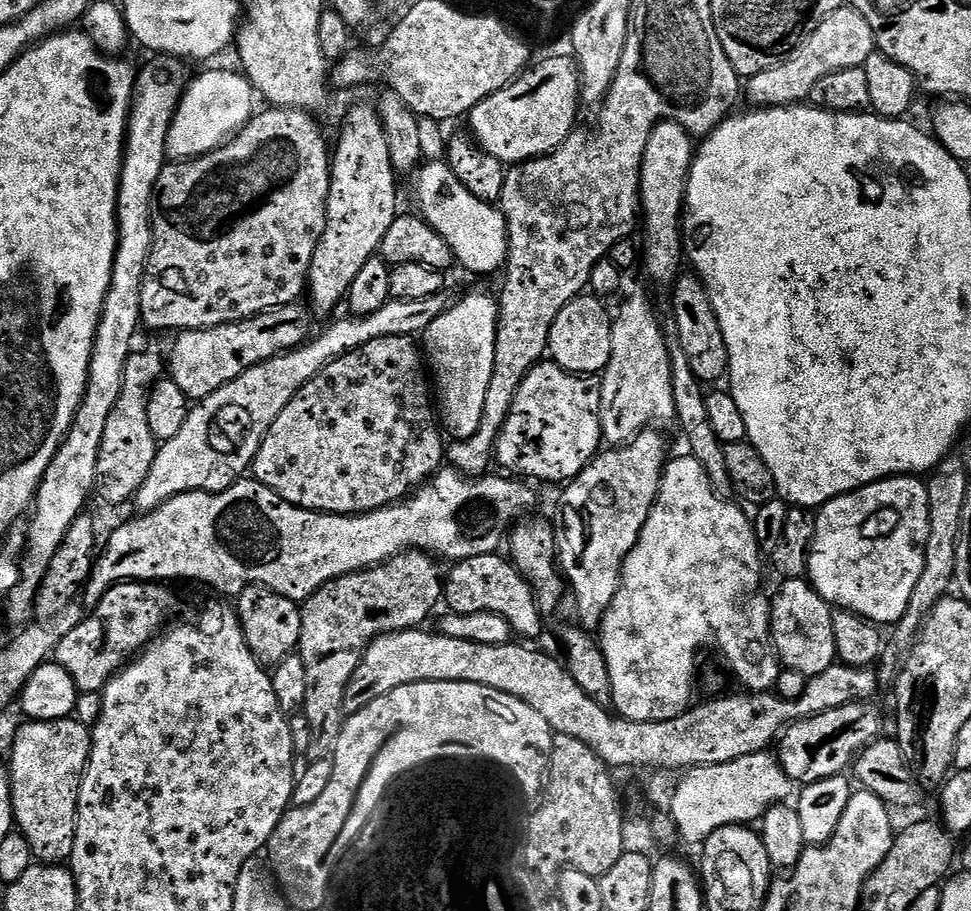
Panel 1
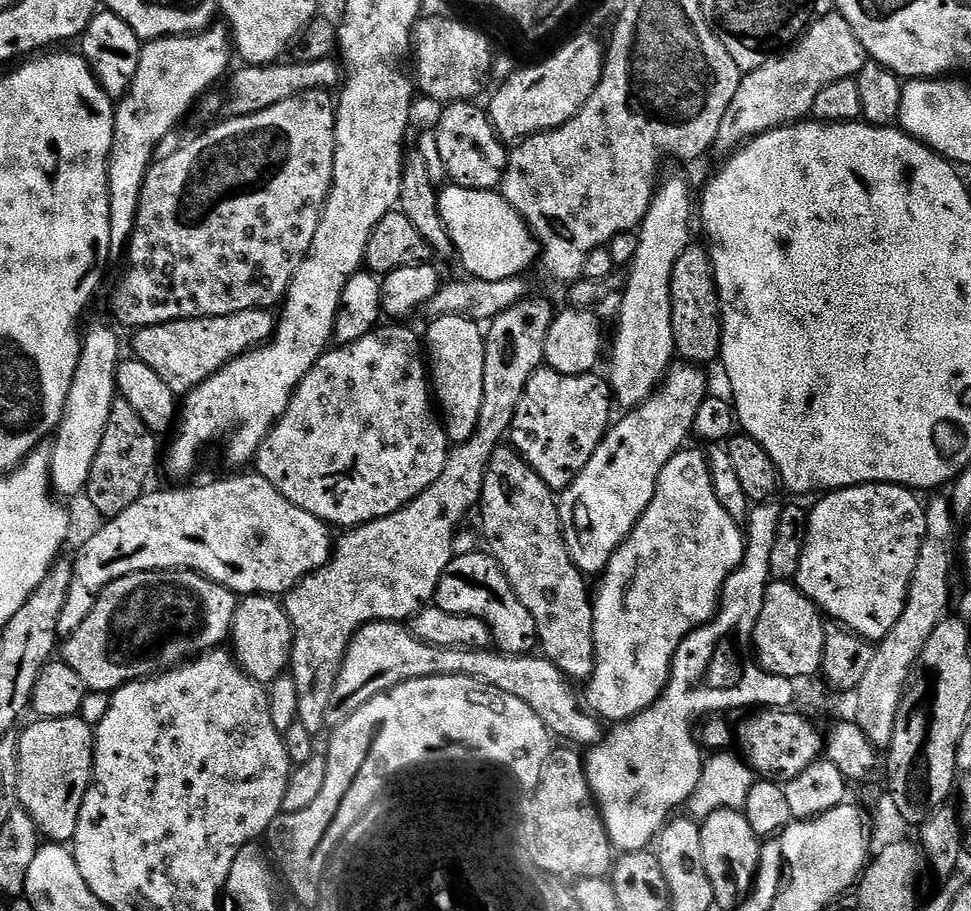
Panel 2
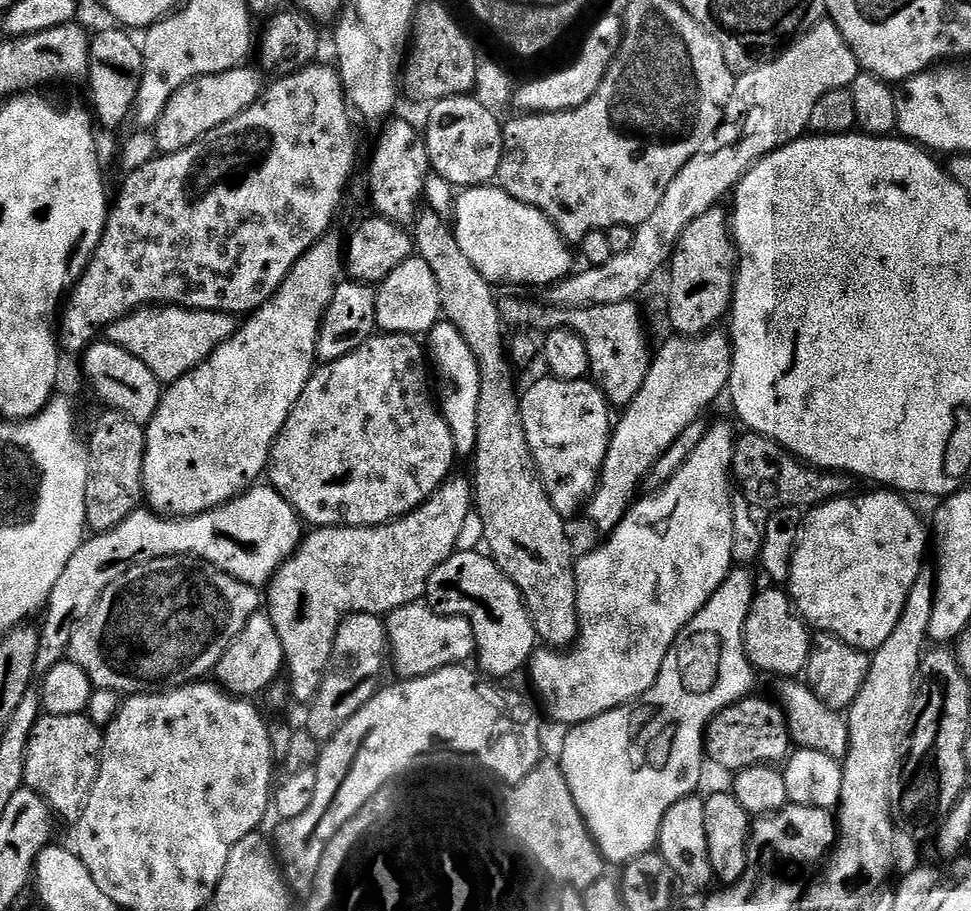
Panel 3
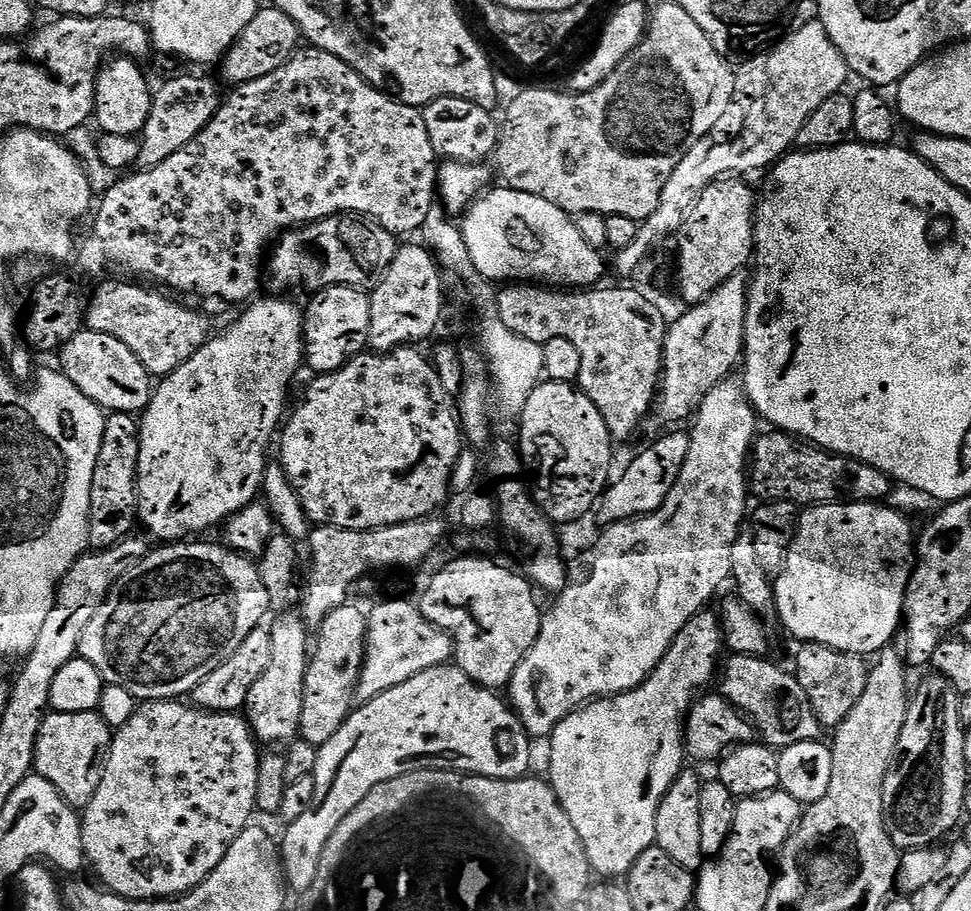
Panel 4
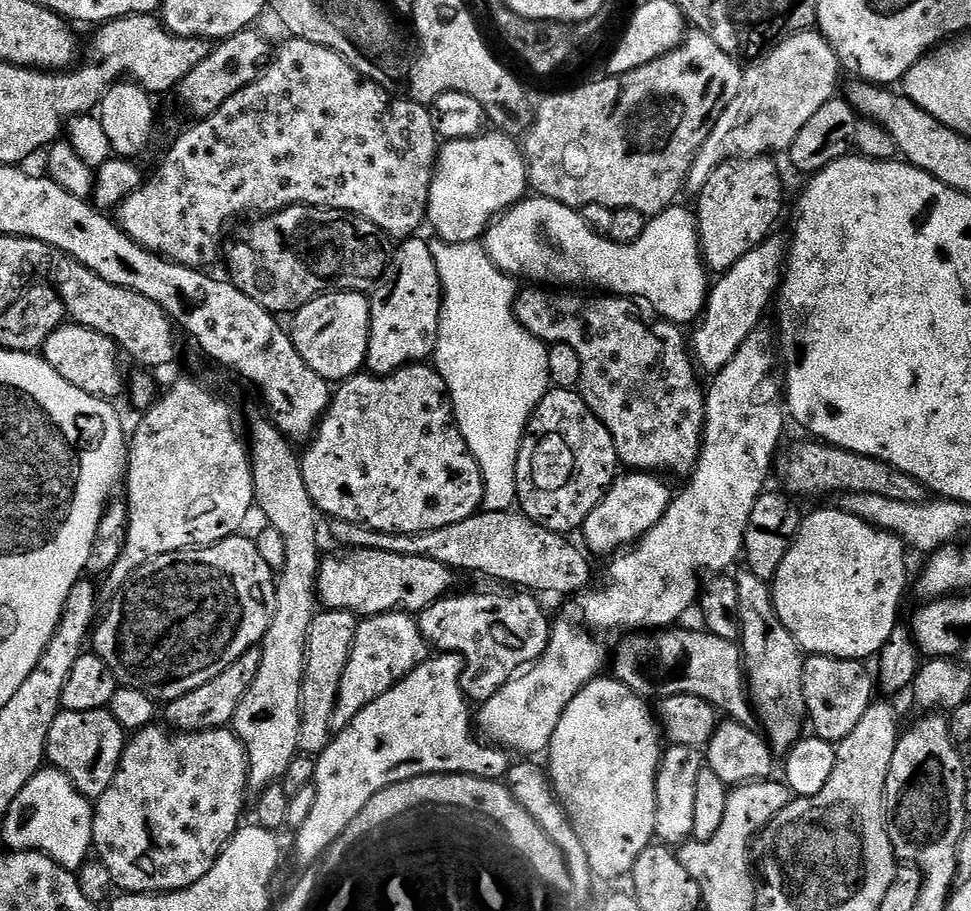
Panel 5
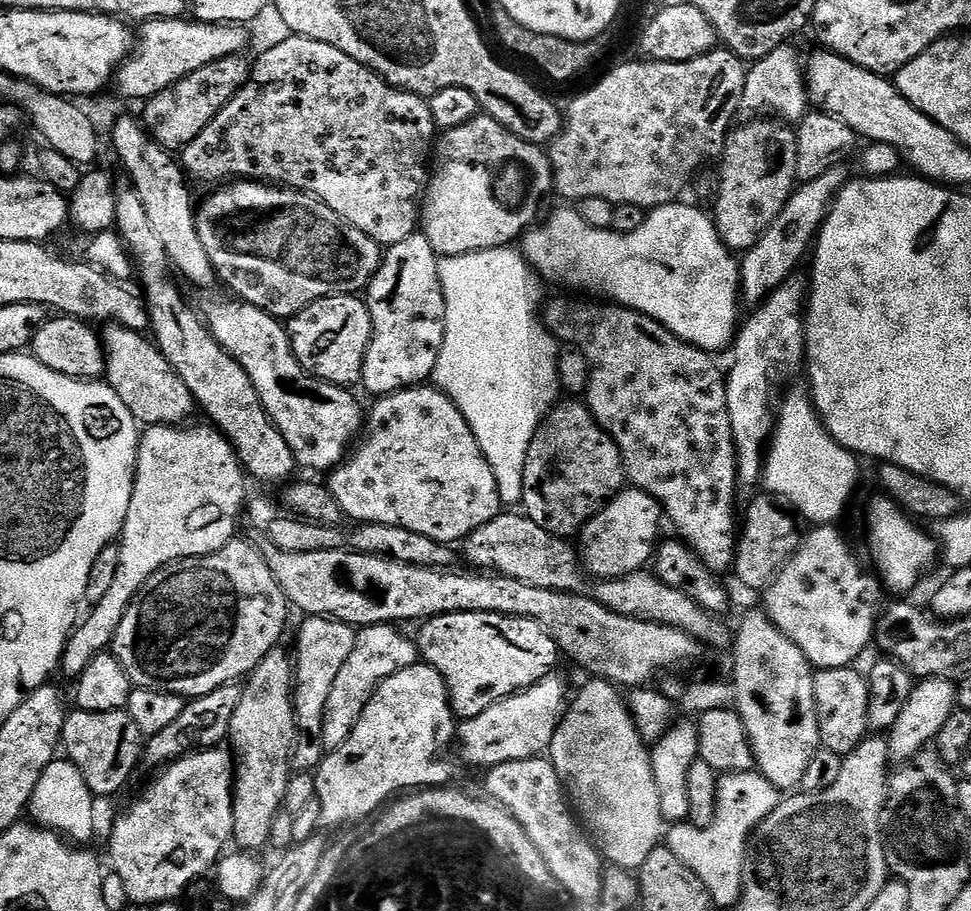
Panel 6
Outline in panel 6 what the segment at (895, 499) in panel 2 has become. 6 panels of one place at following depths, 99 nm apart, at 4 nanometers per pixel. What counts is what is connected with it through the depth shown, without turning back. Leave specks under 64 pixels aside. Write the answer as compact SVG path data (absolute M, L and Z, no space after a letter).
M816 526L811 529L812 533L805 535L800 541L799 548L796 553L788 559L787 564L776 573L774 579L767 585L766 591L763 593L764 601L762 607L767 612L769 618L774 622L774 626L778 626L778 630L782 630L782 634L786 634L786 638L790 638L790 642L794 642L794 646L798 646L798 650L802 650L802 654L806 654L806 658L817 669L821 668L847 668L857 663L856 659L867 650L868 644L873 643L876 635L876 622L878 619L878 607L876 603L880 600L880 592L882 593L882 584L879 579L871 571L868 572L860 565L858 557L852 553L852 548L848 545L848 540L839 532L836 526Z

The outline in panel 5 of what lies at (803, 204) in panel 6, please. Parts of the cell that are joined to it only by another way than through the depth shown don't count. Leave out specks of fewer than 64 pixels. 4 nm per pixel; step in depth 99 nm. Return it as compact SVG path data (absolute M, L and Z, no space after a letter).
M769 238L764 240L750 254L742 254L729 272L723 273L720 280L711 285L708 304L702 319L695 325L696 333L690 336L690 352L701 373L721 372L738 354L742 342L750 338L755 328L761 327L764 311L769 311L774 297L780 291L780 282L786 267L785 241Z

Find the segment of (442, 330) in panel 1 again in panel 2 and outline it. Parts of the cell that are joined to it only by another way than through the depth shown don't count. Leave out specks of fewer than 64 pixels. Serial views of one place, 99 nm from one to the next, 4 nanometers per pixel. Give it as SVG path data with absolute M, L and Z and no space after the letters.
M443 316L427 326L426 360L430 365L434 400L442 413L444 433L453 445L461 444L474 434L474 426L478 426L478 413L482 410L485 333L477 321L467 316Z

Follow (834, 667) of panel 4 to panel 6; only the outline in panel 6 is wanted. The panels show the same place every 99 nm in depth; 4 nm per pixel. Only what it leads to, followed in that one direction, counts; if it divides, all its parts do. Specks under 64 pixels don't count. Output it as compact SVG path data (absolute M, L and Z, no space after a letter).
M849 666L847 668L821 668L814 675L814 702L818 710L818 734L820 735L820 743L823 751L833 752L840 757L845 757L851 754L859 744L869 735L870 729L868 726L868 711L870 710L870 694L868 693L868 677L863 671L859 672L859 667Z

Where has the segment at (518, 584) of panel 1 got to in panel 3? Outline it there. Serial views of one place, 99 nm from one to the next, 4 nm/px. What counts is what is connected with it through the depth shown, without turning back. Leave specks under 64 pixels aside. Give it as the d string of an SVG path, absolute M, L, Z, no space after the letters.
M457 550L453 552L450 558L446 558L446 562L442 562L442 566L438 566L438 570L434 570L434 574L430 574L424 596L428 607L434 609L439 616L465 616L471 622L476 639L475 659L480 660L481 669L479 668L479 671L481 673L489 672L489 674L484 673L489 677L514 675L523 664L525 667L531 661L537 651L536 631L518 586L514 586L514 582L510 582L508 575L496 565L491 555L485 554L483 551L462 552Z

